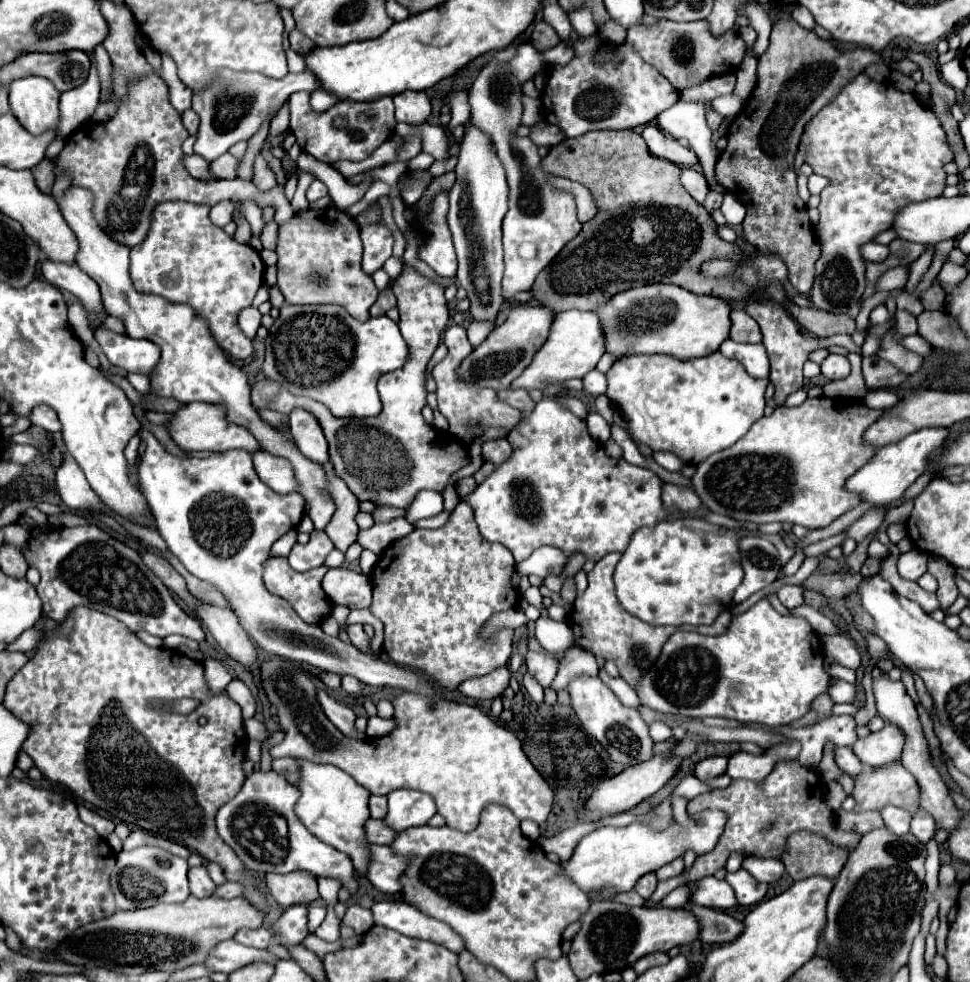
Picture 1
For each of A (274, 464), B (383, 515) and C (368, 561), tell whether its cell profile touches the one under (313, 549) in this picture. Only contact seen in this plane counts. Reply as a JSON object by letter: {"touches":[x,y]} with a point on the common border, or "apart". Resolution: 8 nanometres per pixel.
{"A":"apart","B":"apart","C":"apart"}

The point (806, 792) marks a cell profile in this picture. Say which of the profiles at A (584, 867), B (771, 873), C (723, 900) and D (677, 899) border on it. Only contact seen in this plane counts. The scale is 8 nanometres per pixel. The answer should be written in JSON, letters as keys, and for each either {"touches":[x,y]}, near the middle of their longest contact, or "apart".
{"A":{"touches":[723,829]},"B":{"touches":[766,857]},"C":{"touches":[703,877]},"D":{"touches":[668,893]}}

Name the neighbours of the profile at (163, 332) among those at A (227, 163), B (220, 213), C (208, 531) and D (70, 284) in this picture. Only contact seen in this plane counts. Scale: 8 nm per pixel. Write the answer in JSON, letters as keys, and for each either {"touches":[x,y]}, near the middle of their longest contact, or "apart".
{"A":"apart","B":"apart","C":{"touches":[304,499]},"D":{"touches":[95,282]}}

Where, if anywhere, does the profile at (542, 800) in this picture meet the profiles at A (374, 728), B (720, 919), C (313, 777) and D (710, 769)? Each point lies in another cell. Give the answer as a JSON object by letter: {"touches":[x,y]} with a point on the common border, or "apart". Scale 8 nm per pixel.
{"A":{"touches":[387,733]},"B":"apart","C":{"touches":[336,767]},"D":"apart"}

